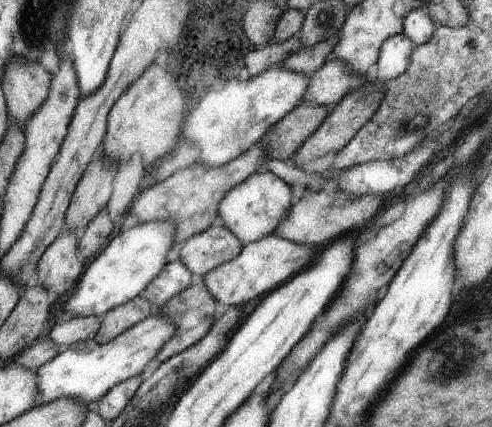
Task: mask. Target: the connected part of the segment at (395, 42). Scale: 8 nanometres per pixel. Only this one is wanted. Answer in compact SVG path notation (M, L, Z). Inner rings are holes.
M403 33L392 36L382 44L378 62L375 64L377 80L381 84L395 80L407 70L411 55L414 54L414 46L414 41Z

